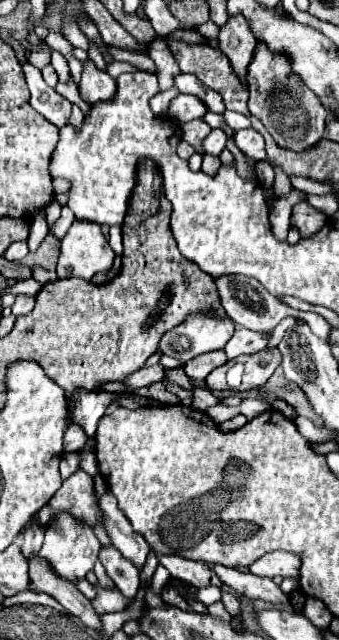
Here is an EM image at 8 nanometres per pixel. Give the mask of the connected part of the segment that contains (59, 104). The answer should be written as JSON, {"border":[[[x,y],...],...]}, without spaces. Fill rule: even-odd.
{"border":[[[26,62],[22,70],[31,90],[31,106],[53,126],[63,128],[71,116],[71,102],[45,84],[39,69]]]}

